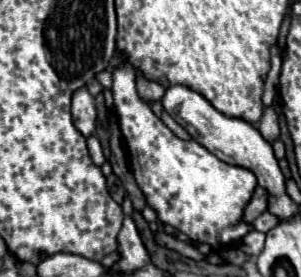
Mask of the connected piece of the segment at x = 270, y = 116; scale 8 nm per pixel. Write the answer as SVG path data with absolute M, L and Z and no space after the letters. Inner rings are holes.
M267 107L267 109L265 109L265 113L263 113L257 129L259 129L259 133L263 135L263 139L265 139L267 143L273 143L273 141L279 137L278 115L275 115L273 107Z

